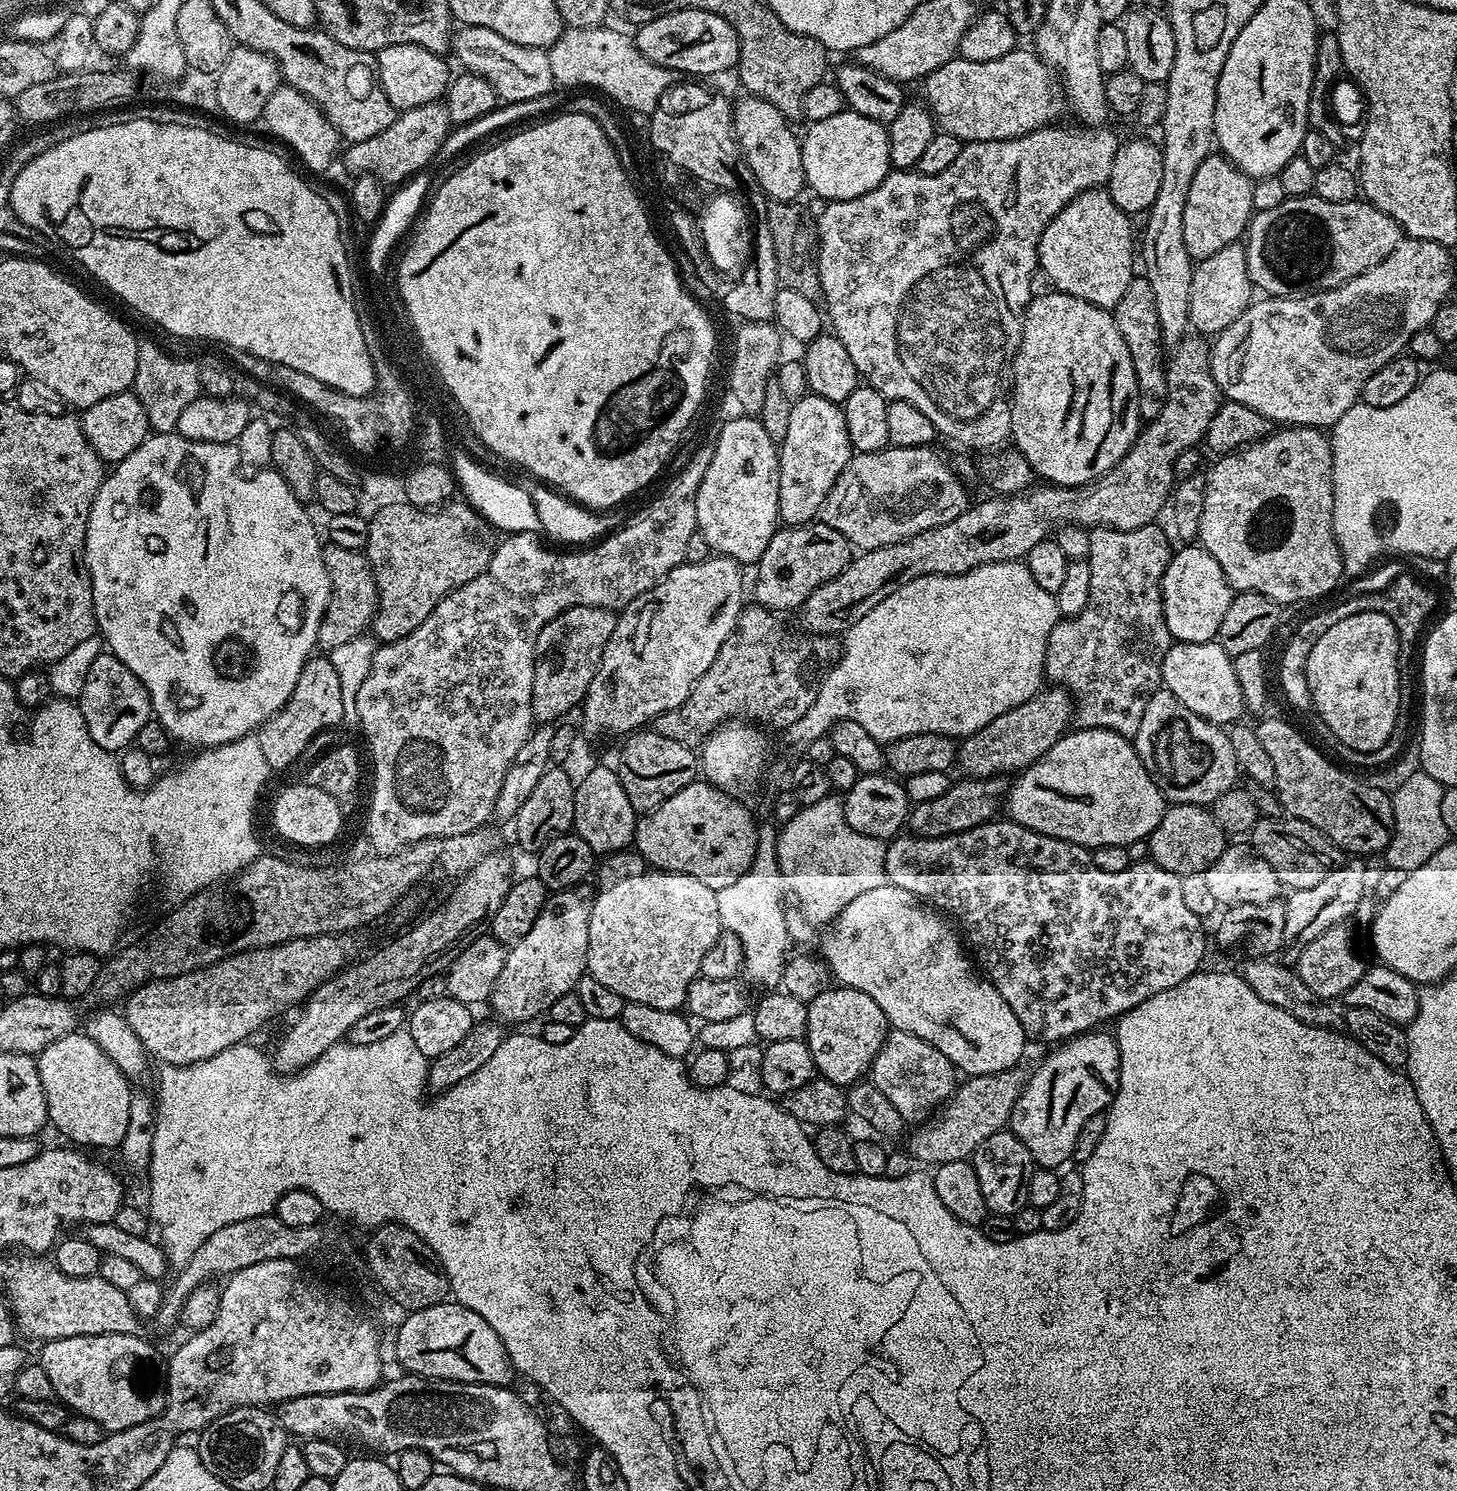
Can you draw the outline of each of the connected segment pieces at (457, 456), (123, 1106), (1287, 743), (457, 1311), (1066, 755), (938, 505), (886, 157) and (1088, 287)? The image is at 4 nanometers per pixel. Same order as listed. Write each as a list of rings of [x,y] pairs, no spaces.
[[[455,447],[451,454],[450,467],[465,501],[469,503],[493,529],[504,534],[516,535],[520,532],[535,533],[540,528],[537,508],[531,491],[514,484],[511,479],[500,478],[474,460],[462,447]]]
[[[83,1034],[63,1036],[40,1052],[36,1057],[36,1065],[42,1078],[42,1090],[46,1094],[51,1127],[60,1129],[61,1134],[68,1139],[65,1141],[76,1146],[86,1144],[90,1148],[119,1149],[125,1137],[126,1126],[129,1125],[130,1100],[134,1088],[128,1077],[122,1074],[122,1070],[118,1070],[118,1066],[110,1062],[102,1046],[93,1044],[91,1038]]]
[[[1264,720],[1261,724],[1257,723],[1255,729],[1259,740],[1262,741],[1262,747],[1266,749],[1266,754],[1270,754],[1274,762],[1276,779],[1274,791],[1279,796],[1283,811],[1287,815],[1310,822],[1310,826],[1323,832],[1341,853],[1355,854],[1360,858],[1365,858],[1364,856],[1370,855],[1371,852],[1383,853],[1391,840],[1395,822],[1392,798],[1389,793],[1374,790],[1374,786],[1364,783],[1363,779],[1356,777],[1355,780],[1354,777],[1347,776],[1342,769],[1335,768],[1294,725],[1287,724],[1284,720]]]
[[[445,1302],[438,1306],[426,1306],[426,1310],[409,1312],[403,1317],[396,1332],[396,1360],[405,1373],[426,1376],[430,1380],[457,1380],[463,1384],[489,1384],[499,1388],[509,1387],[513,1382],[512,1359],[502,1338],[494,1334],[494,1326],[486,1322],[484,1314],[474,1314],[463,1302]]]
[[[1101,728],[1069,731],[1061,736],[1060,741],[1037,764],[1030,765],[1013,780],[1016,781],[1010,784],[1006,792],[1007,819],[1022,825],[1023,828],[1071,844],[1080,844],[1089,850],[1098,846],[1127,846],[1135,840],[1151,836],[1154,826],[1162,822],[1166,807],[1164,795],[1160,793],[1146,766],[1142,766],[1138,758],[1135,743],[1129,737]]]
[[[886,447],[877,452],[858,452],[849,460],[847,466],[842,470],[840,477],[836,479],[836,485],[830,490],[830,494],[822,502],[820,514],[818,517],[819,523],[829,524],[834,530],[838,530],[838,534],[842,534],[842,538],[846,538],[848,543],[856,550],[867,550],[870,548],[880,548],[883,544],[893,544],[894,542],[902,542],[906,538],[910,538],[914,534],[922,534],[922,530],[930,530],[942,526],[946,522],[954,522],[954,518],[958,518],[958,514],[962,514],[970,506],[968,500],[968,492],[965,481],[957,476],[953,465],[947,460],[944,461],[938,453],[932,452],[931,447],[926,448],[894,448]]]
[[[845,110],[834,114],[834,118],[811,121],[807,127],[808,133],[800,140],[804,183],[821,196],[821,201],[858,198],[874,190],[888,176],[892,163],[885,125]]]
[[[1089,190],[1080,192],[1066,206],[1062,206],[1062,210],[1058,210],[1058,214],[1054,214],[1054,218],[1044,227],[1040,239],[1038,268],[1042,276],[1044,272],[1055,291],[1082,298],[1099,308],[1112,310],[1132,281],[1132,256],[1134,260],[1134,233],[1129,213],[1114,206],[1107,190]]]

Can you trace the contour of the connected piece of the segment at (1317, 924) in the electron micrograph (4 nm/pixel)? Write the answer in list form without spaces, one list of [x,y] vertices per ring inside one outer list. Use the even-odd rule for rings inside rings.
[[[1352,858],[1347,862],[1341,863],[1334,870],[1330,870],[1330,874],[1326,874],[1326,878],[1322,878],[1322,882],[1310,886],[1310,890],[1292,890],[1287,893],[1288,900],[1283,901],[1286,910],[1286,930],[1284,931],[1284,944],[1292,947],[1293,950],[1299,950],[1307,946],[1310,942],[1314,942],[1314,938],[1318,938],[1318,934],[1322,934],[1326,930],[1330,930],[1330,926],[1335,924],[1343,924],[1356,912],[1356,907],[1360,904],[1360,899],[1364,896],[1364,868],[1359,859]]]

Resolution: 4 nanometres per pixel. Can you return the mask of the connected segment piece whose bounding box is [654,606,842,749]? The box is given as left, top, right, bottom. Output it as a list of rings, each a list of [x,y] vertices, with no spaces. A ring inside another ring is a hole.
[[[745,607],[732,638],[718,650],[718,658],[714,658],[710,670],[698,678],[694,690],[680,708],[655,720],[654,731],[695,749],[720,725],[737,718],[747,718],[760,726],[773,724],[776,730],[798,722],[798,718],[814,706],[820,681],[840,659],[842,644],[836,636],[818,636],[798,630],[787,632],[780,620],[783,619],[767,608]]]

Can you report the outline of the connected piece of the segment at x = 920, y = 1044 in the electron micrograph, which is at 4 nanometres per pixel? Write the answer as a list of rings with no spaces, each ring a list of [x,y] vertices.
[[[891,1029],[884,1039],[868,1074],[871,1083],[886,1095],[906,1122],[926,1120],[930,1111],[944,1103],[958,1086],[954,1076],[956,1070],[940,1050],[935,1050],[917,1035],[896,1029]]]

